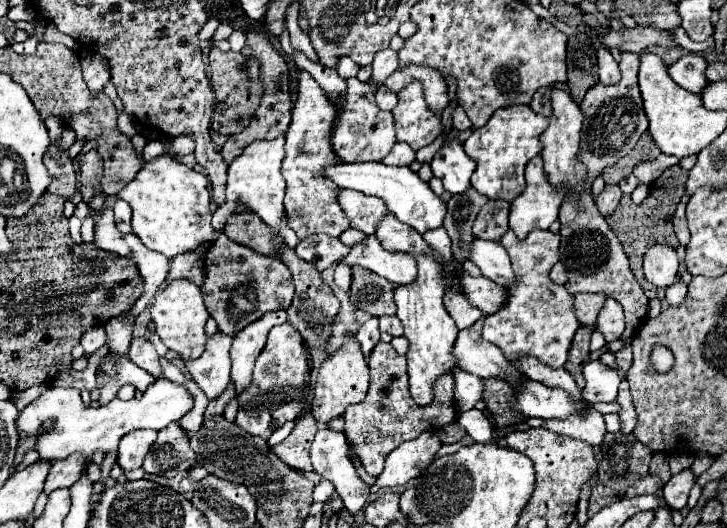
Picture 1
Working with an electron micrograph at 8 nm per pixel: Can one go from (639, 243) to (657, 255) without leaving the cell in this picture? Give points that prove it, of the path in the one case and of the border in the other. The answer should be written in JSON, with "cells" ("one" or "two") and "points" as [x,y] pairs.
{"cells":"two","points":[[657,288],[644,276],[644,254],[654,244],[667,244],[676,249]]}

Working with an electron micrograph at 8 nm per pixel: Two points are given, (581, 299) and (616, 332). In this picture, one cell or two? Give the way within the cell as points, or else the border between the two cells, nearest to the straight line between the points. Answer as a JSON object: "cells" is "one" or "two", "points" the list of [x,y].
{"cells":"two","points":[[595,327],[600,310],[604,307],[607,298]]}

